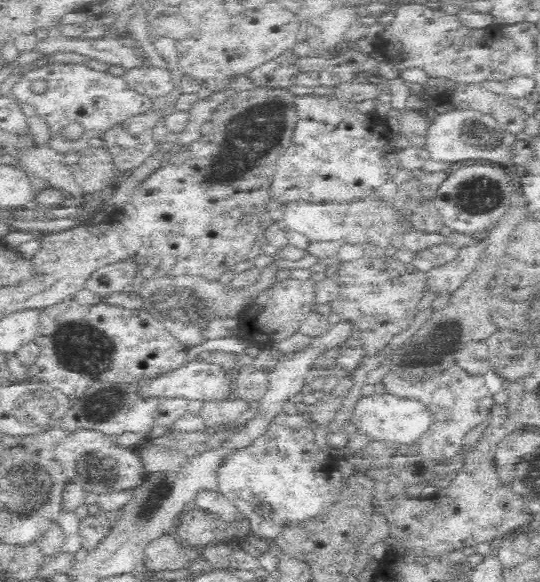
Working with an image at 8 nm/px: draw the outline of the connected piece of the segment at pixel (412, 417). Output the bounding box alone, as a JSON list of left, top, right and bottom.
[351,393,435,444]

